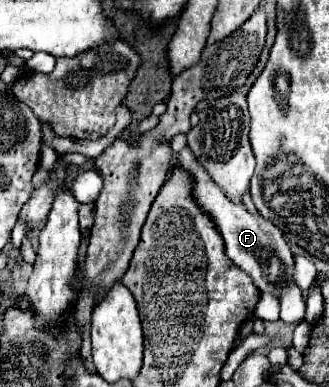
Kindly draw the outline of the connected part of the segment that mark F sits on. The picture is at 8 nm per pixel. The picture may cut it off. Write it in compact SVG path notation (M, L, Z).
M184 148L178 156L178 164L188 170L196 184L194 184L194 200L200 204L200 208L204 208L204 212L208 212L214 220L216 226L220 228L220 234L224 238L224 246L226 246L226 256L240 266L244 272L248 272L254 280L254 284L258 286L260 292L270 292L280 300L280 318L288 324L296 324L300 320L304 320L304 312L306 312L306 302L302 296L302 290L296 288L296 282L292 280L294 276L294 256L284 240L284 234L266 218L250 214L244 206L232 204L226 194L212 182L212 178L198 166L194 154L190 152L190 148Z

